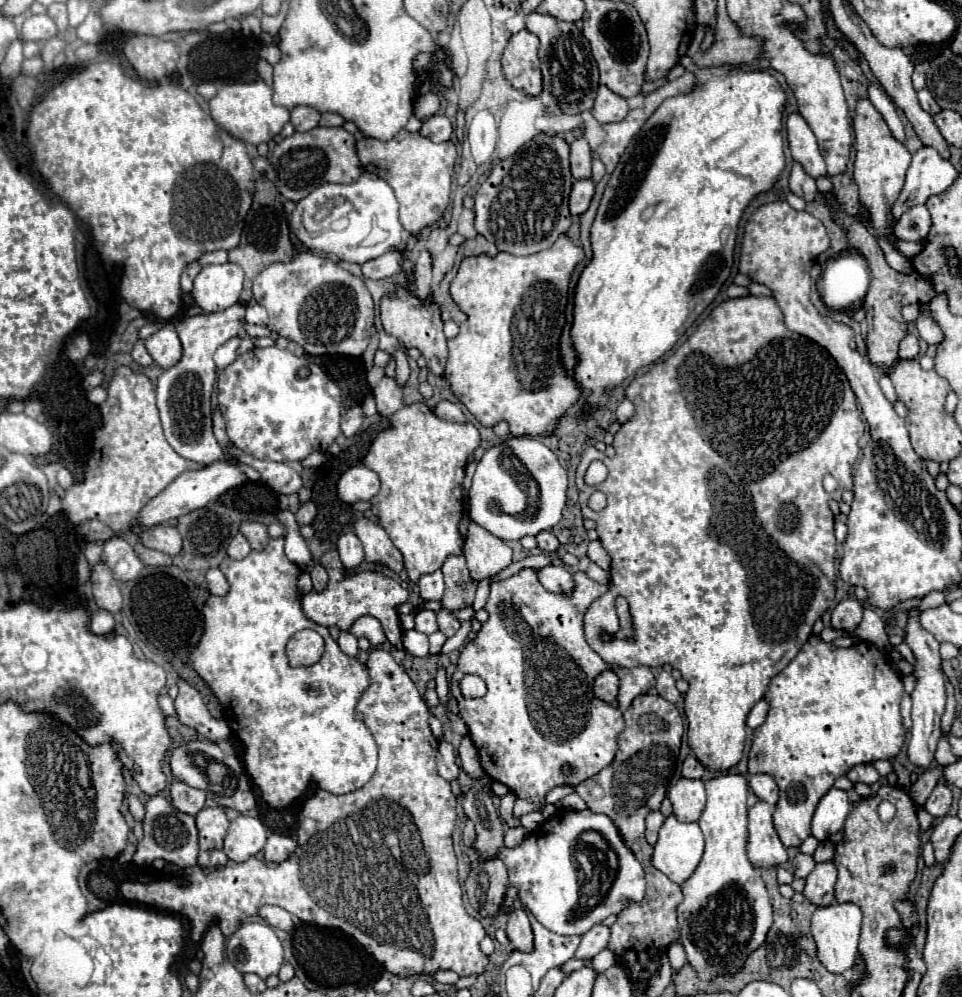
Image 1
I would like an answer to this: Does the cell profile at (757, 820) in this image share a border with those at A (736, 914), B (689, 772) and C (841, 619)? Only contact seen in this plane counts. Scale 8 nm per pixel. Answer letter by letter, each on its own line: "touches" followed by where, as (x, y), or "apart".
A: touches (747, 842)
B: apart
C: apart

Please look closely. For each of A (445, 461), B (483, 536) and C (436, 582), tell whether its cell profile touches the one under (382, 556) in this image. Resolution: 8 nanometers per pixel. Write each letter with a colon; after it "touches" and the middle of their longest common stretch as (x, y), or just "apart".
A: touches (394, 545)
B: apart
C: apart

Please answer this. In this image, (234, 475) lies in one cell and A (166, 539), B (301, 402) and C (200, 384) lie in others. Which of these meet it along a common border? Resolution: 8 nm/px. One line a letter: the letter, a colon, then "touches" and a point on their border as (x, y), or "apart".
A: touches (155, 524)
B: touches (225, 427)
C: touches (216, 441)

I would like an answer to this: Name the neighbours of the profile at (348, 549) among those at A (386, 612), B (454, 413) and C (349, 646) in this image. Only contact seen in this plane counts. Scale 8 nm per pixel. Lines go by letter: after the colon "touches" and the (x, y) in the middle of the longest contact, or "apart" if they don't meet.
A: touches (343, 563)
B: apart
C: apart

